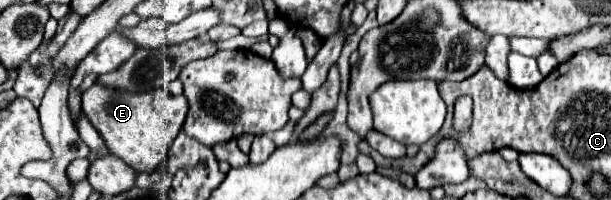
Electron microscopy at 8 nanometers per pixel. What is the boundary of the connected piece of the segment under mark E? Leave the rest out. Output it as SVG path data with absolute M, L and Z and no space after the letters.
M94 83L82 93L82 111L102 135L112 155L120 157L138 173L152 173L164 161L170 143L182 129L184 117L188 113L188 101L184 95L170 95L166 87L132 93Z

